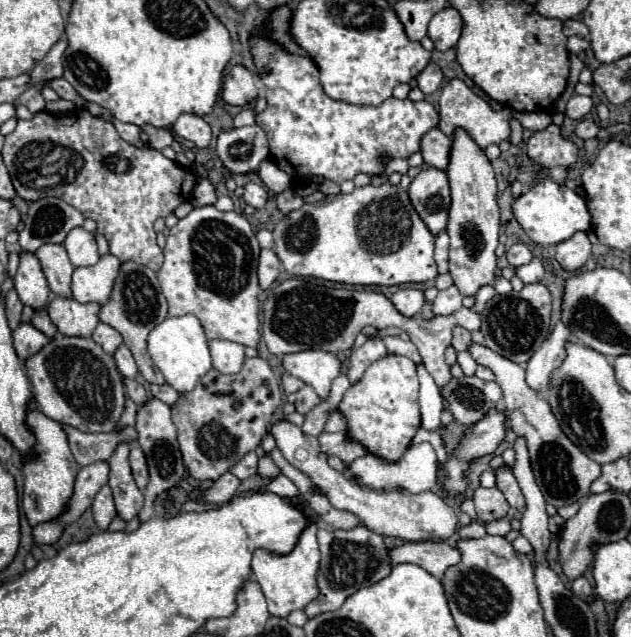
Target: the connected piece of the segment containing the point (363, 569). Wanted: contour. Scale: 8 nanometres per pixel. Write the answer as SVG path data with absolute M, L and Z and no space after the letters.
M321 527L317 533L319 549L321 549L321 567L319 567L319 597L307 605L305 613L309 617L317 617L327 611L339 609L347 597L357 593L363 587L375 585L377 581L385 579L391 573L389 551L381 535L369 531L367 527L355 527L351 531L329 531Z

